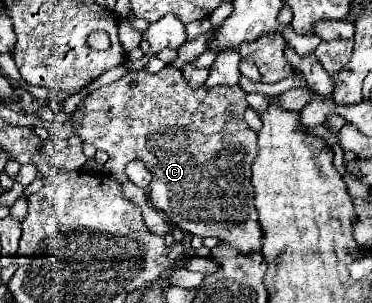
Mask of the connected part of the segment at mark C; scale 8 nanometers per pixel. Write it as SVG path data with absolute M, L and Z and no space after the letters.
M167 65L159 73L131 71L125 77L103 85L85 97L69 121L83 143L91 143L95 149L109 155L103 169L118 183L128 180L125 167L129 161L143 161L153 173L149 195L153 207L163 211L179 229L199 237L217 237L219 241L235 247L239 253L249 255L261 251L261 225L257 225L251 185L251 163L257 155L257 133L247 127L243 119L245 109L245 91L239 85L191 89L181 69Z

